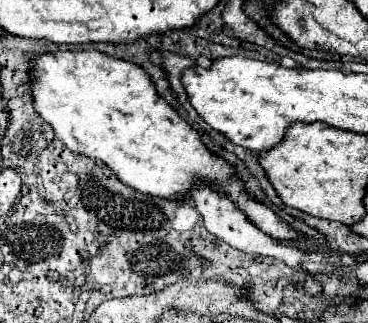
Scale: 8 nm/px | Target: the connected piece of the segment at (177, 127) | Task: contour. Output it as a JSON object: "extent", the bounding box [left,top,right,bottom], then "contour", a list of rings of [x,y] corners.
{"extent":[32,50,302,240],"contour":[[[64,50],[34,58],[32,80],[34,108],[42,116],[42,120],[54,128],[54,136],[64,142],[66,148],[70,148],[72,152],[98,158],[108,164],[122,184],[142,194],[158,196],[180,204],[186,202],[186,198],[190,198],[194,190],[208,186],[216,192],[222,192],[266,236],[274,240],[298,240],[302,236],[292,230],[288,222],[284,222],[272,208],[250,198],[244,188],[244,182],[236,176],[234,166],[230,166],[224,158],[208,152],[198,132],[156,92],[150,76],[138,64],[112,58],[96,50]]]}

